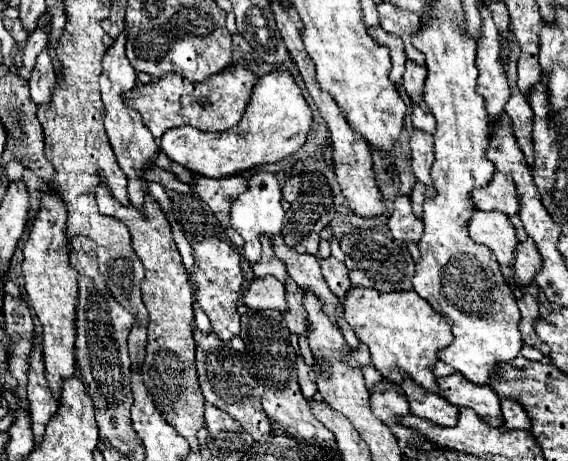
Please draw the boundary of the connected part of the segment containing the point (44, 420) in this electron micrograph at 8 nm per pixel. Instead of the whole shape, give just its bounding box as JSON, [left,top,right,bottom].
[28,348,58,444]

